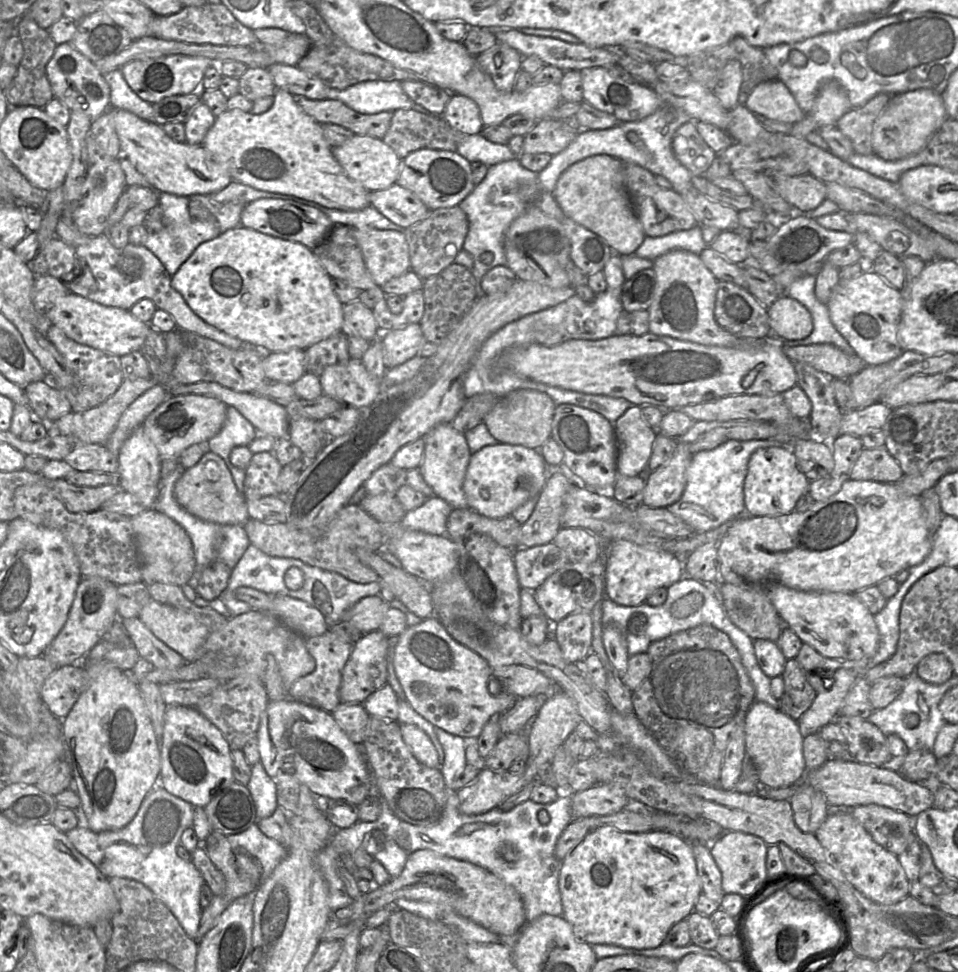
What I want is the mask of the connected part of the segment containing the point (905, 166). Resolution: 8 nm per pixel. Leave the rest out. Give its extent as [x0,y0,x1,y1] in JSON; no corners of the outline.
[846,153,923,184]

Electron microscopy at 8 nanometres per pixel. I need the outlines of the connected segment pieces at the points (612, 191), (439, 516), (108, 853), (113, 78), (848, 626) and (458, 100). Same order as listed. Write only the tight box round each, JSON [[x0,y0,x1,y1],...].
[[553,155,646,255],[402,496,453,535],[65,785,205,942],[104,69,154,122],[766,582,879,660],[442,94,484,134]]

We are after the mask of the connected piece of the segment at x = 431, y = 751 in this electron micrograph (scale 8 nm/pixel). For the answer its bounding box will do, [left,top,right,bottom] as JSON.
[400,725,440,769]

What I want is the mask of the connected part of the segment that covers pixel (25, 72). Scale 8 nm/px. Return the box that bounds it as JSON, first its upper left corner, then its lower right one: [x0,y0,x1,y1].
[4,16,57,108]

